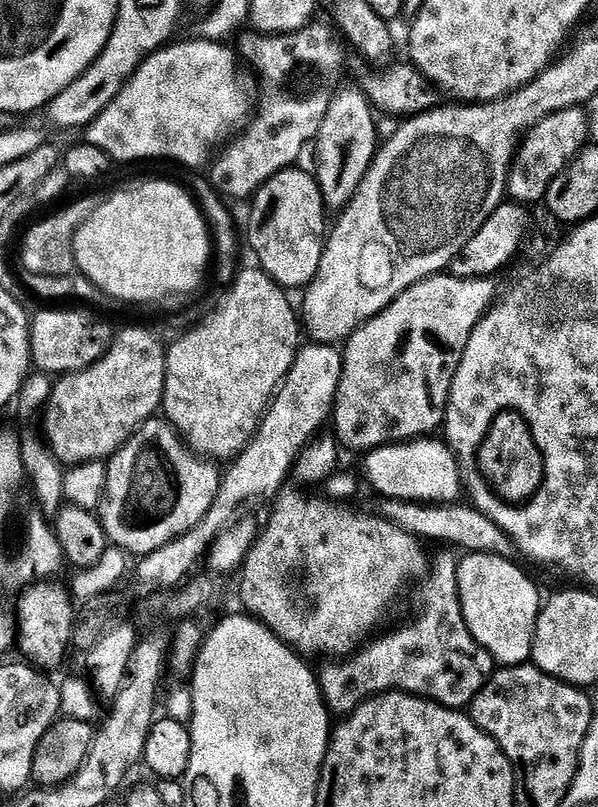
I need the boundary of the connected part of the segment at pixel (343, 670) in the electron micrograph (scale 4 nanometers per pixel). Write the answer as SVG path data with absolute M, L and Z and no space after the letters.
M440 550L437 556L435 553L426 575L419 581L416 608L420 613L416 616L417 632L413 640L400 640L399 634L392 632L378 637L373 644L365 643L355 654L328 662L324 669L319 669L320 692L333 717L346 717L363 700L393 690L464 710L486 686L494 671L494 661L466 626L458 590L458 560L451 554L448 550Z

